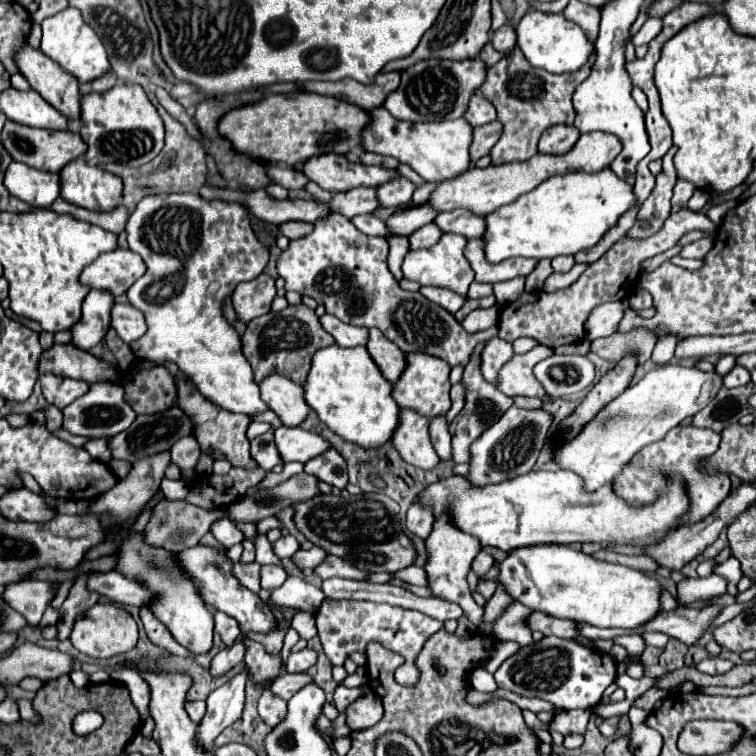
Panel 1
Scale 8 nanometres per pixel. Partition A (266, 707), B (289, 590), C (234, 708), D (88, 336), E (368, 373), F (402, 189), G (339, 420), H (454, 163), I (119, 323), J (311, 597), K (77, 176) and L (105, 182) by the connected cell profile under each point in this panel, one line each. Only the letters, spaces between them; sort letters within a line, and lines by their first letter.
A
B J
C
D
E G
F
H
I
K L

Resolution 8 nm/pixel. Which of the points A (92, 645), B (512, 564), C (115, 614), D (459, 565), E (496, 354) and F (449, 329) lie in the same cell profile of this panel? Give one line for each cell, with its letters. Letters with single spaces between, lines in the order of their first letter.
A C
B
D
E
F

